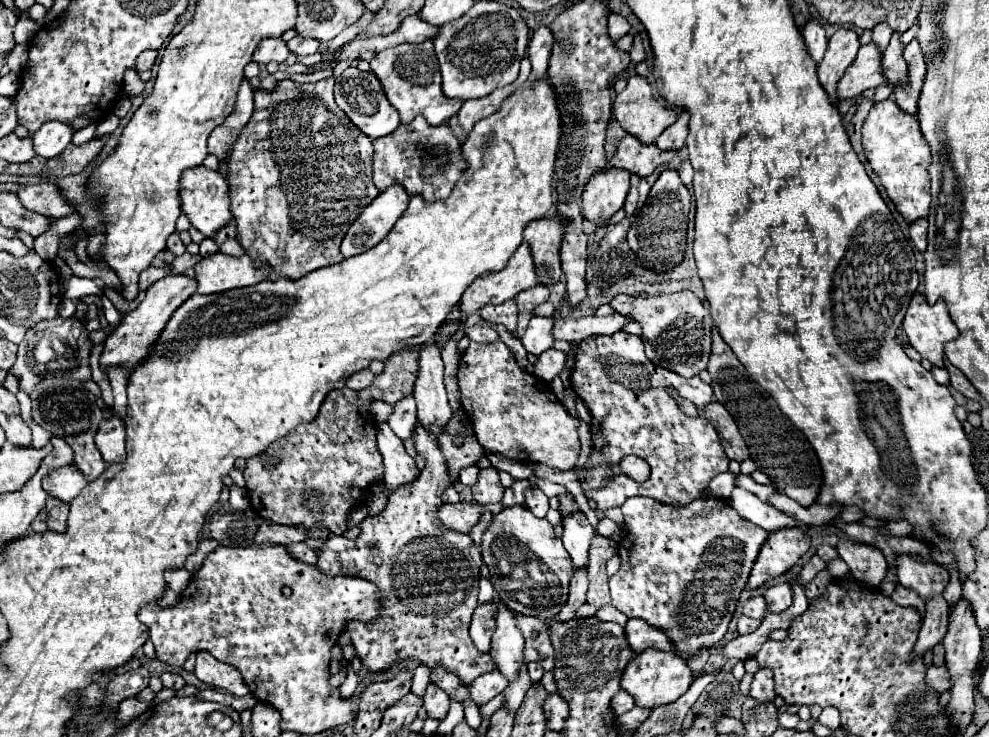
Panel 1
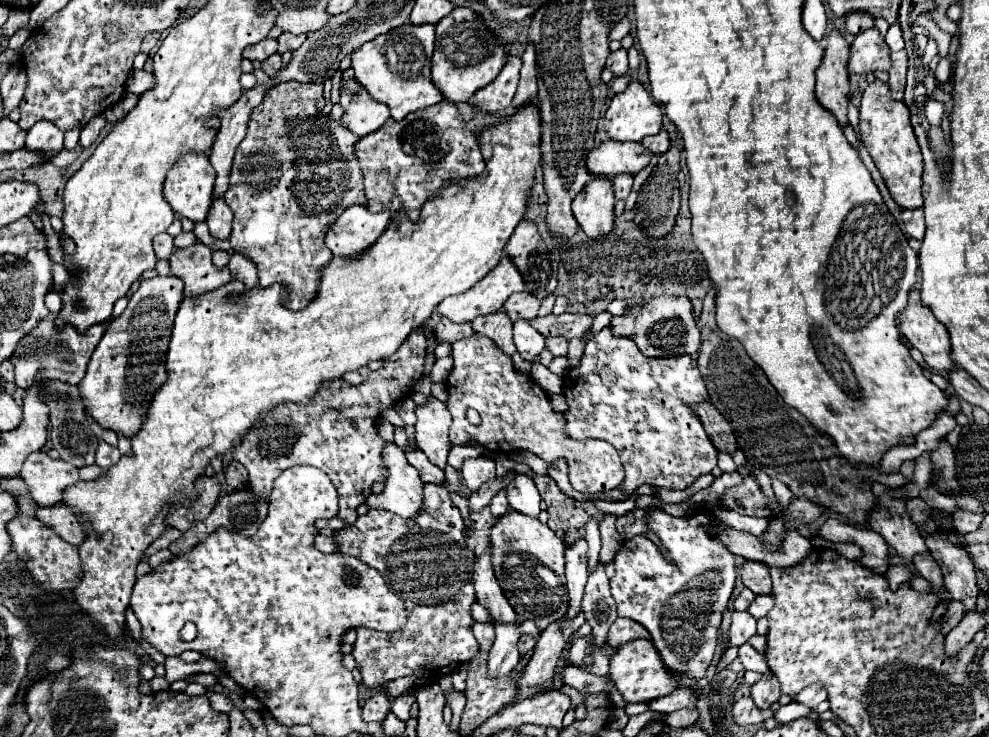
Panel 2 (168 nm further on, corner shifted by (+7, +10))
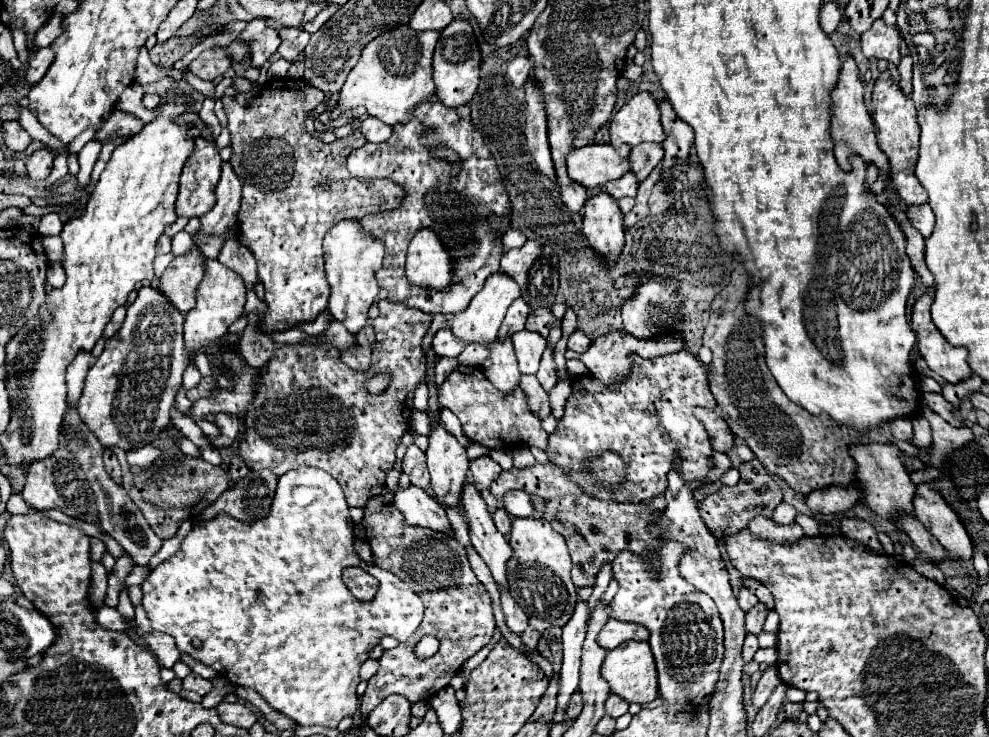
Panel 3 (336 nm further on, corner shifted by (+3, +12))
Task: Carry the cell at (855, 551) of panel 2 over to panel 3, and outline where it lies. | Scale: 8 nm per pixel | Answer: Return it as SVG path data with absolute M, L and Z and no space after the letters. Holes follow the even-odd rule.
M844 518L842 520L842 534L850 540L856 542L864 542L866 546L870 546L874 552L884 552L882 544L878 540L878 532L874 530L874 526L866 520L854 520L854 518Z

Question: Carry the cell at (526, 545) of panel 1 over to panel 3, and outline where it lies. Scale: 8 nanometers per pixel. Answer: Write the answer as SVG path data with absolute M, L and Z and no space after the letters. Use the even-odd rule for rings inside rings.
M514 518L510 532L514 550L508 562L508 590L528 614L530 624L544 632L550 626L564 626L576 606L576 586L570 580L570 554L562 534L554 532L550 522L538 518Z

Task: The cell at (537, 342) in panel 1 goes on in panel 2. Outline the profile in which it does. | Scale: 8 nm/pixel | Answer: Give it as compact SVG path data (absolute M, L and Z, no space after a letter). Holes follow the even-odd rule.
M518 320L514 324L514 344L520 356L532 362L532 358L538 356L544 348L544 336L536 328L530 326L530 320Z

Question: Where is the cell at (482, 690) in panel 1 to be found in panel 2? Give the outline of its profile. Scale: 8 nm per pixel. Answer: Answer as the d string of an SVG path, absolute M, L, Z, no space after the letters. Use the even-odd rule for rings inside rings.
M494 624L496 626L496 640L488 652L488 676L500 678L512 672L518 664L518 648L516 642L520 638L520 626L516 624Z

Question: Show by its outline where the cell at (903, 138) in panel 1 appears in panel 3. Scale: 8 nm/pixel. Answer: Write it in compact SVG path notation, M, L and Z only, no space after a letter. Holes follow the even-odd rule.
M888 70L882 72L874 84L872 108L874 108L872 118L874 118L874 126L878 134L878 146L890 160L892 182L896 186L898 196L902 198L906 206L926 204L928 194L924 192L924 188L920 188L920 182L914 176L914 166L918 156L918 134L920 134L920 128L916 122L916 108L914 108L914 102L904 92L900 92L900 86L892 80Z

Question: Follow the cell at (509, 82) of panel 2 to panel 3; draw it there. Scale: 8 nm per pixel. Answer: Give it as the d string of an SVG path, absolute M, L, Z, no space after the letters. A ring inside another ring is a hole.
M514 58L512 62L510 62L510 66L508 66L508 80L516 86L516 88L520 88L520 86L524 86L524 82L528 80L528 76L530 76L530 72L532 72L532 60L530 58Z

